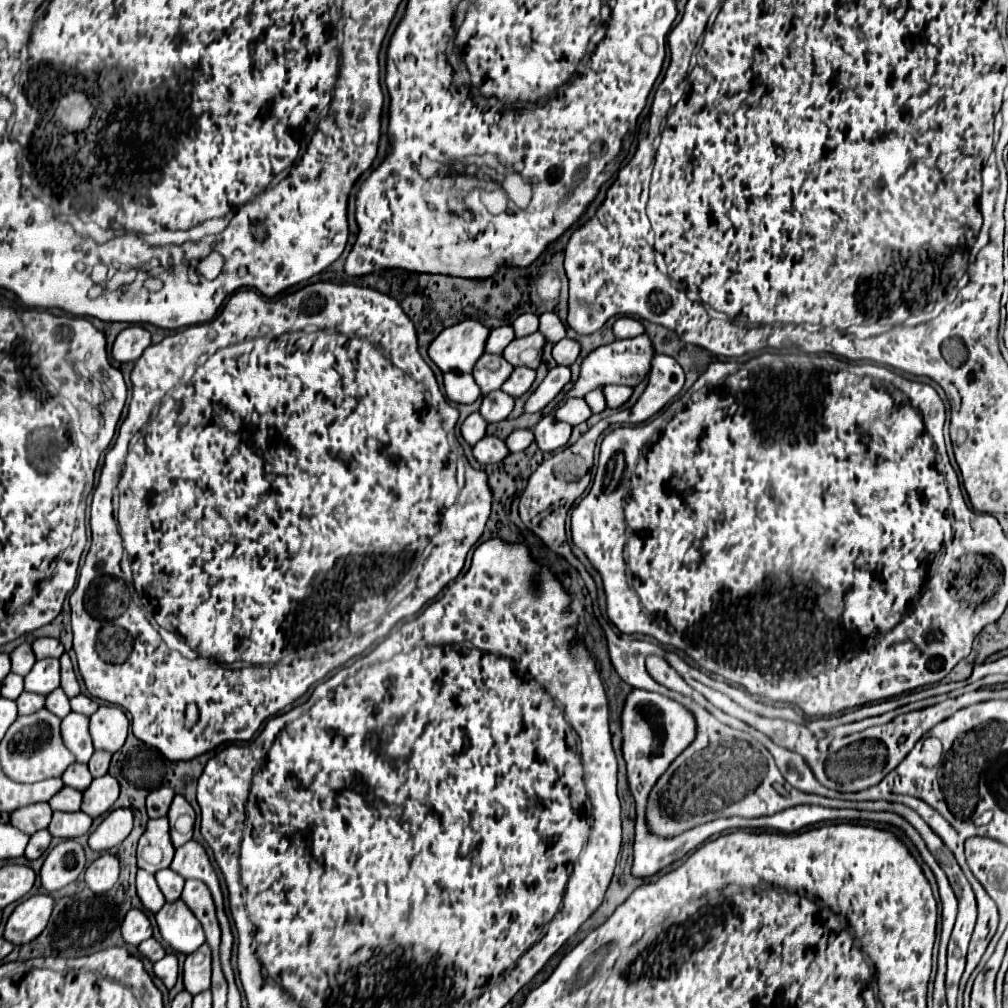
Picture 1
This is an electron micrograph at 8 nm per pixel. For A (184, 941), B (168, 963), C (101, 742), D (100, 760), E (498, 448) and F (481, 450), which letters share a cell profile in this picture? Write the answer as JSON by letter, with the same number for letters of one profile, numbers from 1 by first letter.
{"A":1,"B":2,"C":3,"D":4,"E":5,"F":5}

